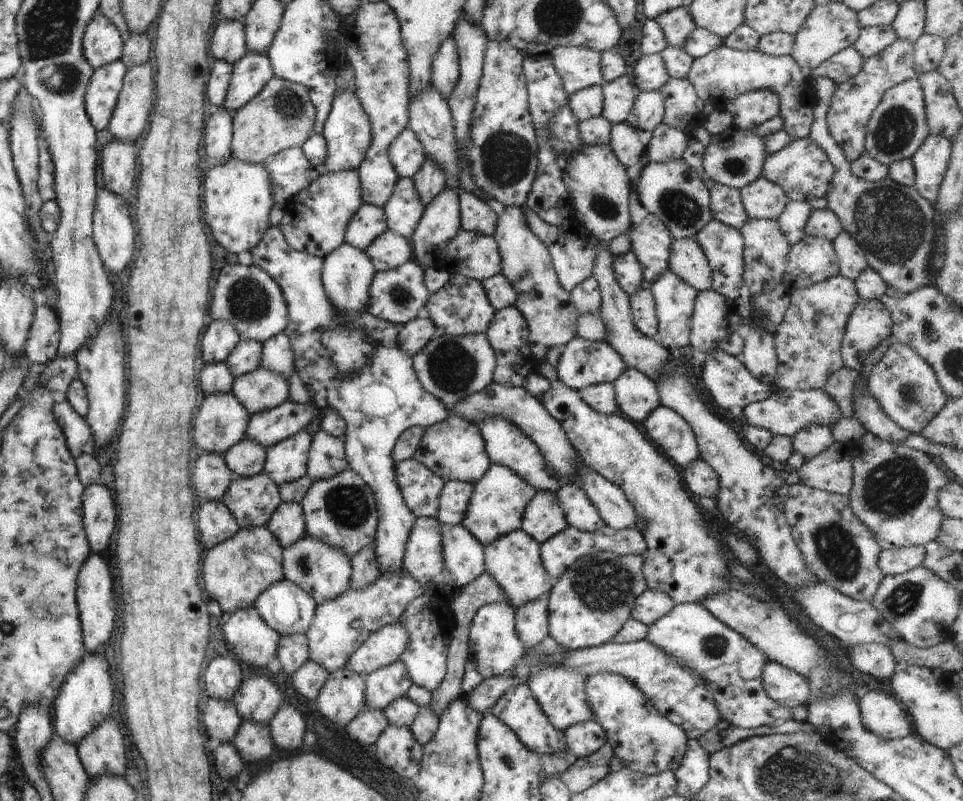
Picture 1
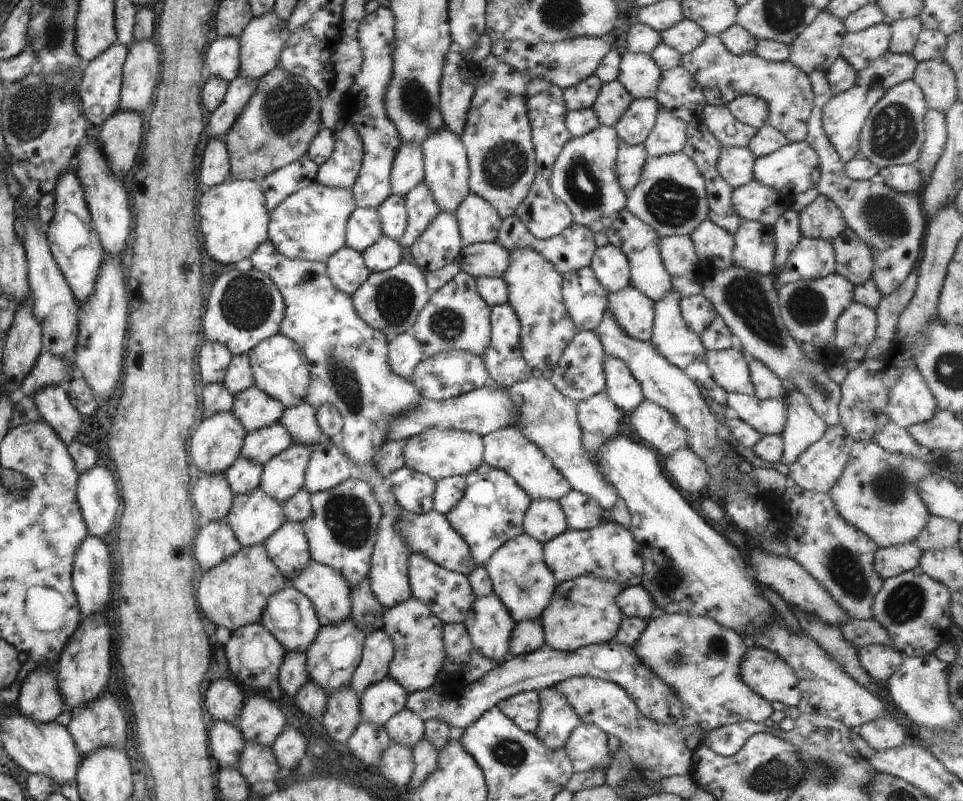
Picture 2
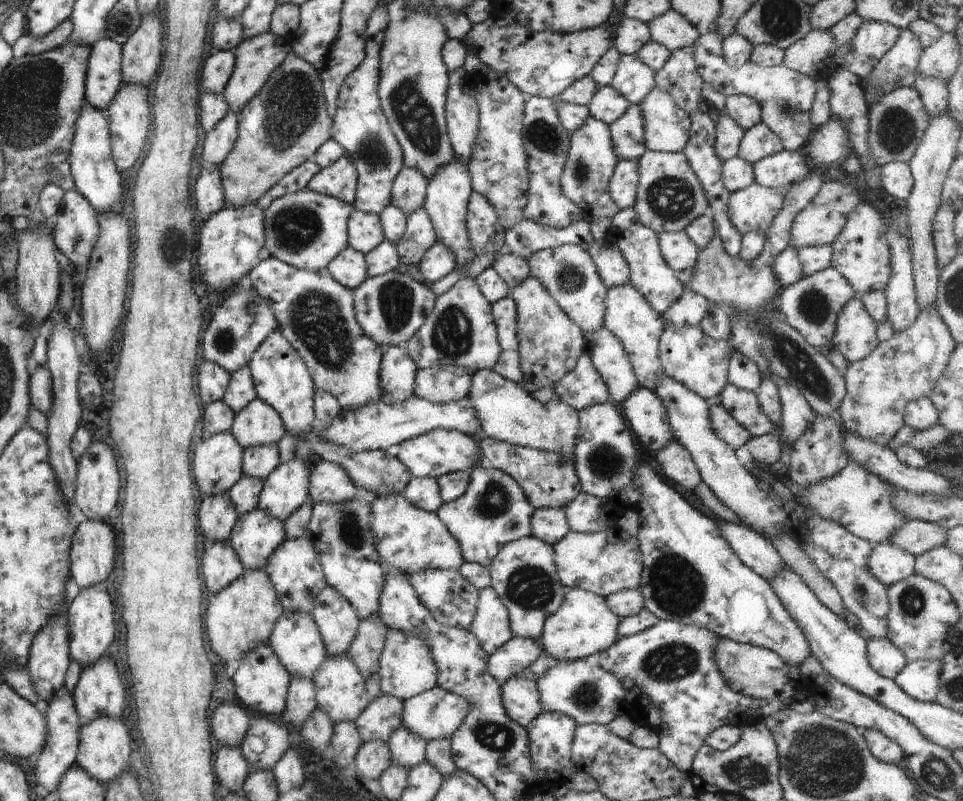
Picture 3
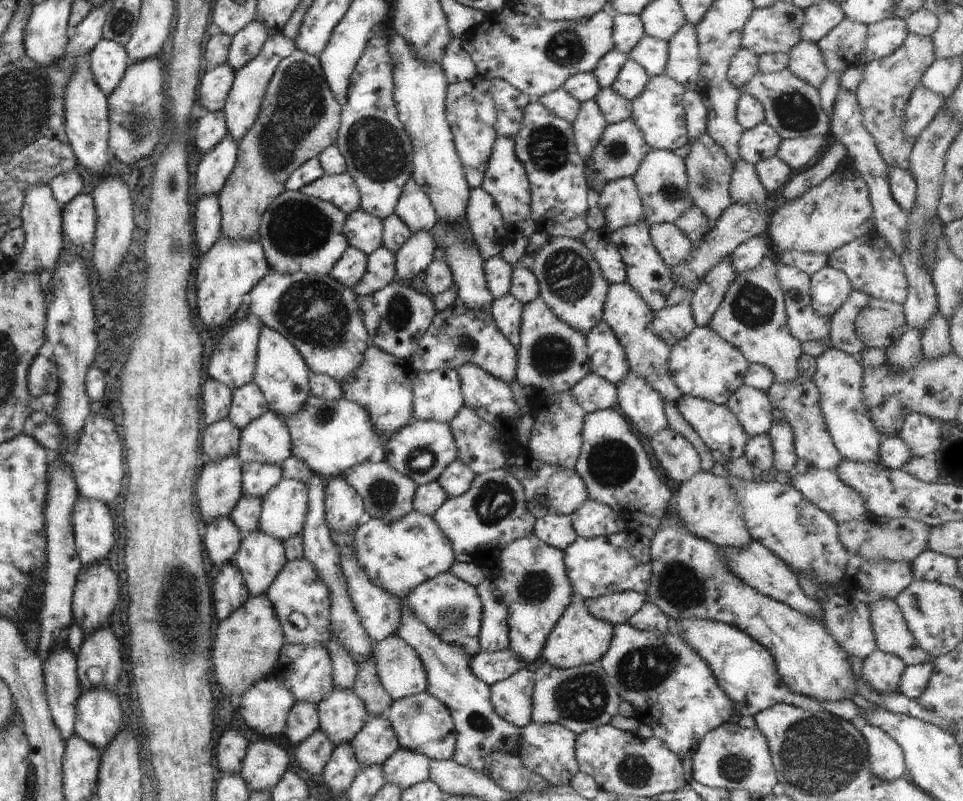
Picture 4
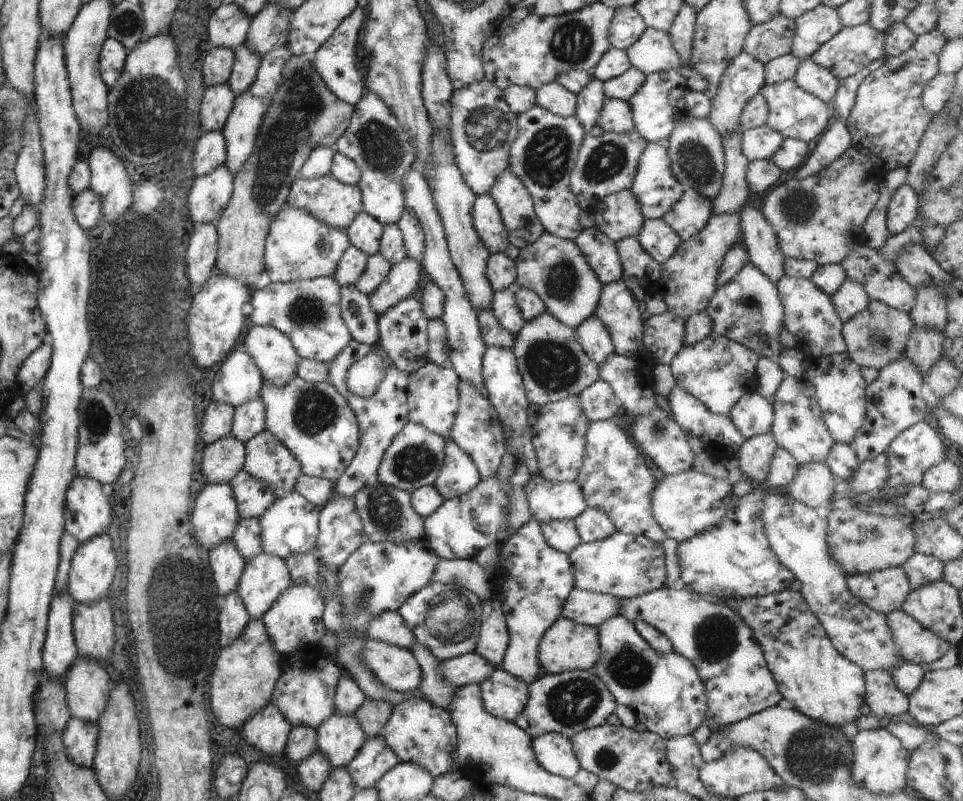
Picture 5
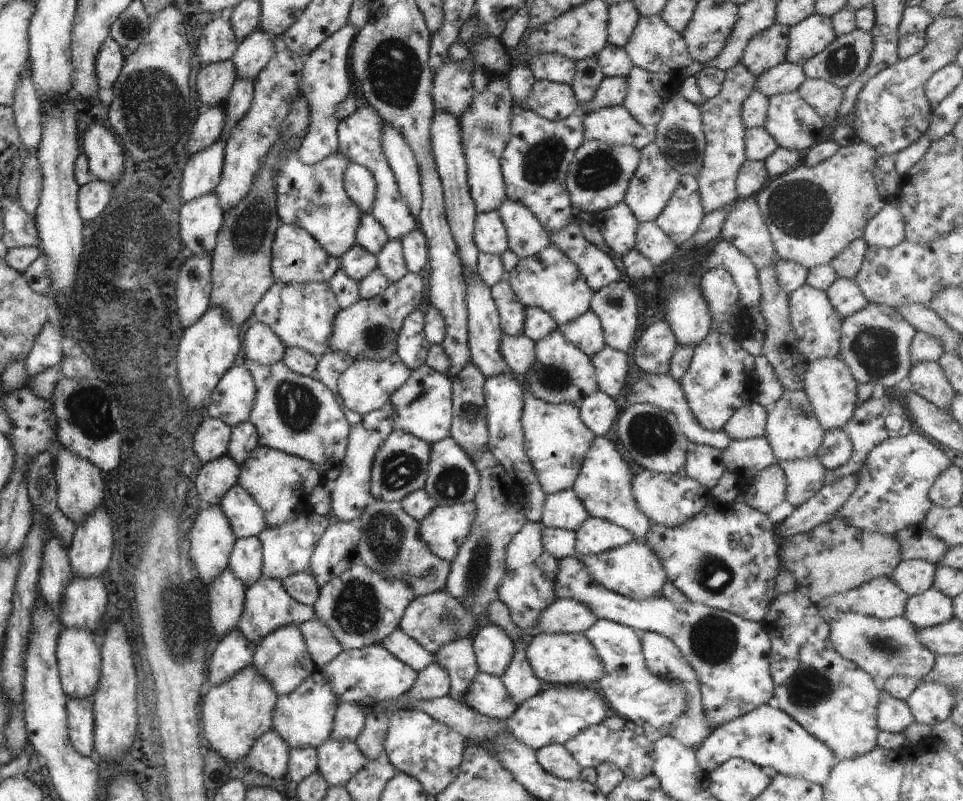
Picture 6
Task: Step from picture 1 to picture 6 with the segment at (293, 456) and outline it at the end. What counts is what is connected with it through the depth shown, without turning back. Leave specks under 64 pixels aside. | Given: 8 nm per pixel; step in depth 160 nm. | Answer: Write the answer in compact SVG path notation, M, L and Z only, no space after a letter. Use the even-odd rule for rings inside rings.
M317 513L296 514L284 525L277 525L263 530L256 536L261 545L262 565L260 574L263 577L270 577L281 581L295 573L300 573L308 568L311 551L317 544L319 537L329 526L332 519L330 517L322 517Z

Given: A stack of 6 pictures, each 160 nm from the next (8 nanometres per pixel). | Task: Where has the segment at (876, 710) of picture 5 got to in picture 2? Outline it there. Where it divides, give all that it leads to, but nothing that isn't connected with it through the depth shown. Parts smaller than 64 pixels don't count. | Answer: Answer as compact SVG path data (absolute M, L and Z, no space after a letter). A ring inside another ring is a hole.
M883 644L857 647L855 654L863 672L878 683L885 683L904 660L903 654Z

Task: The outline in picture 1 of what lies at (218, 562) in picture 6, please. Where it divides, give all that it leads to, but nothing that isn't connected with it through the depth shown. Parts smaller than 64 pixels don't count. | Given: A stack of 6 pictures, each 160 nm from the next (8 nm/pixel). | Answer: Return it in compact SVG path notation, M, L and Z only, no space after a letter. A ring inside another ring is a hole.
M215 392L215 394L204 394L195 416L197 420L193 420L193 442L197 450L223 454L235 442L244 438L249 414L231 392Z

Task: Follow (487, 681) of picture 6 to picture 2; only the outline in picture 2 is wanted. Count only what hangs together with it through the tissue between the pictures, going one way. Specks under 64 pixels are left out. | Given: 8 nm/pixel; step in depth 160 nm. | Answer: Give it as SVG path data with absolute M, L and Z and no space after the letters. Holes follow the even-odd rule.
M537 691L521 692L507 699L500 700L496 705L497 710L501 712L516 728L525 734L535 736L538 724L538 699Z

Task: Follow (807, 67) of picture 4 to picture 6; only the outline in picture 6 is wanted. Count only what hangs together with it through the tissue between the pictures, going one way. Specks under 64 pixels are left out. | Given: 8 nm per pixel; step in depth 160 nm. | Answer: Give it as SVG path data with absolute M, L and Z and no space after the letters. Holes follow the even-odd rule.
M820 78L805 79L796 92L821 117L824 126L835 124L843 100L843 91L839 87Z

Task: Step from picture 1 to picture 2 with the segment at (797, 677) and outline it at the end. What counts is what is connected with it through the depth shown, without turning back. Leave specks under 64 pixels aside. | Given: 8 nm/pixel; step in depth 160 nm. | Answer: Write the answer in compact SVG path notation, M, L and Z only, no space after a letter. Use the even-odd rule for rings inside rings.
M747 647L739 676L747 688L767 703L780 702L785 707L798 707L802 699L798 680L787 662L763 648Z

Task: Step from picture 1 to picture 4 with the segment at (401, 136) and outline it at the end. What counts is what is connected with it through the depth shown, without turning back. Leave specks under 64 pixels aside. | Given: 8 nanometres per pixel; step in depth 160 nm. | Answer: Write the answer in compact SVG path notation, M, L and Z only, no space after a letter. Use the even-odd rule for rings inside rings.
M411 178L402 186L394 215L403 221L411 235L419 231L429 231L437 224L429 199Z

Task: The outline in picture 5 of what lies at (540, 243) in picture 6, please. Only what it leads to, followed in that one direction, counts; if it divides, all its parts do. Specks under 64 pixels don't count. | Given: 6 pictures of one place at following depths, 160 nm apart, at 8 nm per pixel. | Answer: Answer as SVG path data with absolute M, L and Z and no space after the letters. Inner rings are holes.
M508 167L503 172L500 172L500 175L495 179L488 195L493 199L497 207L509 244L516 249L520 249L522 246L537 240L538 236L541 236L544 230L534 213L531 197L525 187L519 182L519 179L508 171Z

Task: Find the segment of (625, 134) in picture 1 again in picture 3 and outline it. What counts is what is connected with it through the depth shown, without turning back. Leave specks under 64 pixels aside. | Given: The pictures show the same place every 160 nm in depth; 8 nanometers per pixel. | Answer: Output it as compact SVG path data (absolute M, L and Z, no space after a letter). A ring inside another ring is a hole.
M619 160L608 183L607 192L618 210L632 208L638 182L637 160Z

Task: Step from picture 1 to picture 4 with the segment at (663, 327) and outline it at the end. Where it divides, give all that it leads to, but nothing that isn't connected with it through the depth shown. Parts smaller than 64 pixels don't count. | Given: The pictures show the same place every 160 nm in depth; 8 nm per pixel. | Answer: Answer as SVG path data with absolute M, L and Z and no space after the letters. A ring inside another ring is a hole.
M709 326L693 328L683 340L668 347L667 370L674 386L682 395L712 404L725 405L727 398L743 385L743 372L747 366L749 363L739 350L724 342Z

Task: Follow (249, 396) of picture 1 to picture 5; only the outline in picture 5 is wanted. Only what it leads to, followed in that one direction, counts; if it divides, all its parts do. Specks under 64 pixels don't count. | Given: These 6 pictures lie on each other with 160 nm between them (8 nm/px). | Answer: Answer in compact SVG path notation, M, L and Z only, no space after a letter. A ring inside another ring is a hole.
M265 430L244 444L242 470L270 489L274 500L293 491L297 477L302 474L289 450Z

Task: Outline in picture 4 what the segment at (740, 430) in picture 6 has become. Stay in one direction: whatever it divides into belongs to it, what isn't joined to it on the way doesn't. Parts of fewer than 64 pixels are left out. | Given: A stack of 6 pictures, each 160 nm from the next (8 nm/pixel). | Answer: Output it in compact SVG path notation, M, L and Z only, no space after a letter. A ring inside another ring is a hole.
M742 385L727 398L725 406L739 420L739 425L748 438L769 431L771 406L765 393Z

